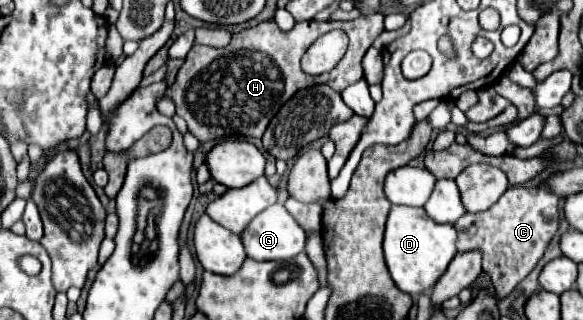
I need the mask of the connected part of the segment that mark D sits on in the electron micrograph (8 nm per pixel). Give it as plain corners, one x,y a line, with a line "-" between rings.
392,205
386,221
384,257
394,283
408,295
416,297
434,287
448,263
456,255
456,229
450,223
432,221
422,207

